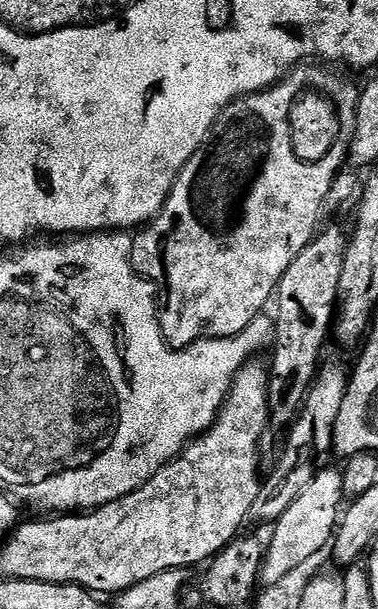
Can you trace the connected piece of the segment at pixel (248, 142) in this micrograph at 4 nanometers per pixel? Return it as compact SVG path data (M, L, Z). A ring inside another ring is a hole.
M300 64L282 82L275 83L267 90L258 90L256 94L242 95L219 111L219 119L213 124L209 136L201 144L201 148L197 152L193 152L189 164L185 164L185 168L181 168L161 212L134 235L131 244L131 263L135 273L143 275L144 278L154 282L157 287L161 332L172 350L184 350L186 346L192 346L194 342L237 336L237 332L249 328L249 324L253 324L253 320L266 311L263 310L266 306L268 309L269 303L275 297L275 291L279 289L281 276L285 276L289 264L293 264L293 260L297 260L299 253L315 237L317 233L315 225L321 222L322 201L328 195L334 178L348 161L351 152L351 137L355 134L355 110L359 107L360 93L360 87L358 85L355 87L354 81L350 77L344 82L339 82L339 72L334 69L328 68L326 72L319 74L319 64L311 64L311 74L307 74L307 64ZM307 78L315 78L315 82L319 82L319 86L323 86L323 90L335 90L335 98L343 98L343 102L339 102L339 106L343 106L343 126L347 126L347 130L343 130L343 138L339 138L339 150L331 150L331 158L323 158L323 162L319 162L319 166L299 166L299 162L295 162L295 158L291 158L291 146L287 146L287 122L283 122L283 118L287 118L287 106L291 106L291 94L295 94L295 90L299 90L299 86L303 86L303 82L307 82Z

